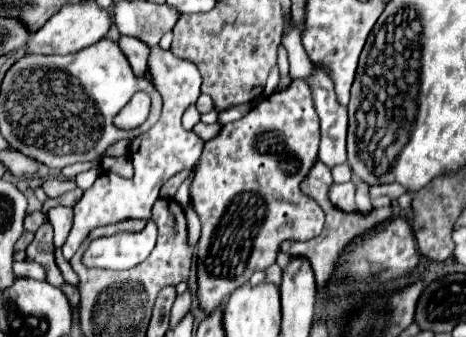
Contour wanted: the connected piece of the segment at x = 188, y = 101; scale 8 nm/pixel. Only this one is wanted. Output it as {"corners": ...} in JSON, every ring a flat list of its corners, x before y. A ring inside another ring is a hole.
{"corners":[[159,46,151,48,149,58,147,58,147,66,149,66,149,74,153,78,153,84,163,98,161,118,151,130,147,130,145,134,137,136,131,142,129,152,133,152,135,176,131,180,125,180,117,174,103,172,95,180,91,190,87,190,83,194,83,198,73,206,75,224,73,224,73,230,71,230,65,246,61,248,64,258,68,261,95,226,115,224,115,222,125,220,125,218,149,220,151,208,153,208,155,200,159,198,161,186,179,170,191,170,201,156,205,142,197,134,187,132,182,126,183,113,190,105,196,103,201,94,202,78,197,66,191,64,189,60,181,60,181,58,173,56,169,50,161,50]]}

